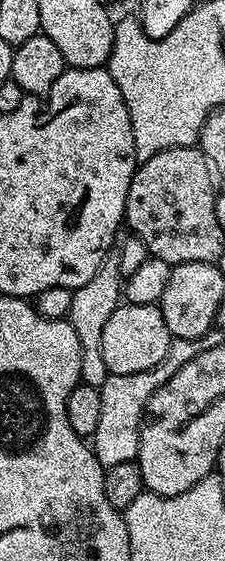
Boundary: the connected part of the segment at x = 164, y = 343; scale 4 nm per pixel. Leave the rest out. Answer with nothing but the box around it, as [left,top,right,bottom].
[100,304,171,375]

